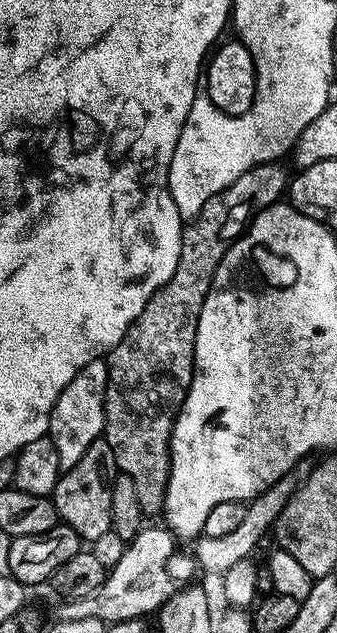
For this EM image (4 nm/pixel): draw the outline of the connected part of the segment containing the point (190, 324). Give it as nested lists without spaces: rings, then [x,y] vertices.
[[[272,162],[253,166],[248,172],[239,172],[229,187],[221,190],[221,194],[213,194],[213,198],[201,206],[201,214],[197,214],[197,218],[184,227],[181,254],[173,278],[169,278],[169,282],[156,292],[145,310],[141,310],[139,317],[133,321],[125,338],[121,338],[121,342],[106,357],[105,438],[113,450],[115,468],[122,475],[133,478],[133,486],[137,486],[137,502],[141,502],[144,517],[158,517],[165,506],[171,473],[171,431],[187,397],[191,375],[195,373],[195,339],[201,306],[205,306],[205,298],[223,255],[246,233],[251,221],[260,212],[284,199],[289,188],[289,172],[287,176],[283,166],[282,163]]]

